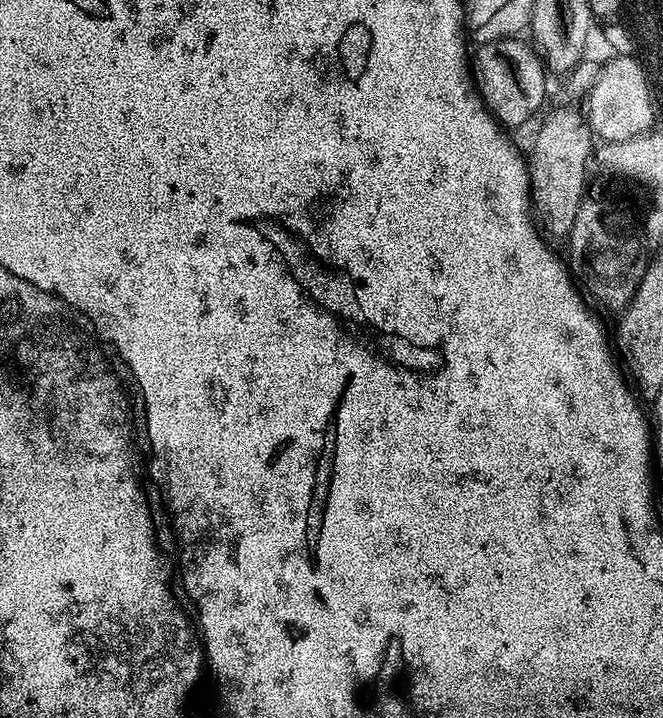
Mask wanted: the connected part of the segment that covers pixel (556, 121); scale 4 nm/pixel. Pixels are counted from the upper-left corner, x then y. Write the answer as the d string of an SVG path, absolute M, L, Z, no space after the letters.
M576 110L551 111L545 118L544 125L536 132L532 157L529 155L526 160L530 204L542 228L544 223L543 231L549 237L567 238L571 233L579 203L586 199L584 179L588 176L588 159L592 156L592 146L594 147L594 137L582 123L581 113L579 116Z

